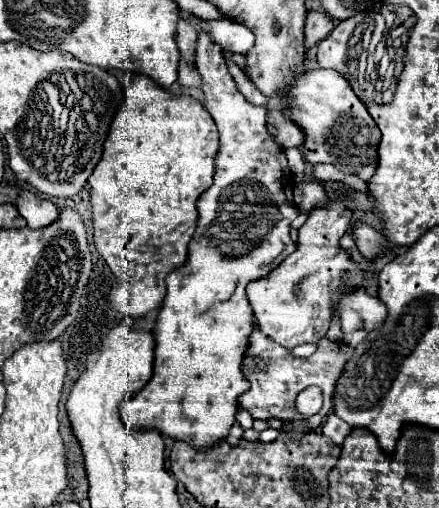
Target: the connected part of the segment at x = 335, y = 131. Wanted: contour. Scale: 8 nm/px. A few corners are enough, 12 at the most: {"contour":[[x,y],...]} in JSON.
{"contour":[[306,71],[286,99],[304,157],[364,181],[380,131],[340,73]]}

